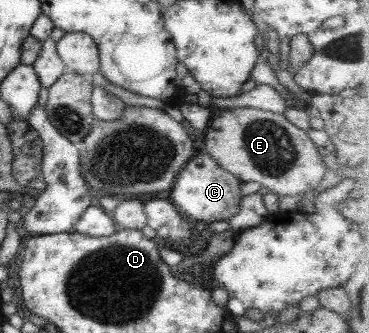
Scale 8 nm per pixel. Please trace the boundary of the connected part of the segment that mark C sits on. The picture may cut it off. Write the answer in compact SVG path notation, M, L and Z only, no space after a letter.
M203 150L198 155L189 159L185 168L179 171L174 186L169 191L168 199L181 213L195 220L211 223L217 220L227 221L239 213L242 202L241 184L239 178L231 172L221 168L207 151Z

